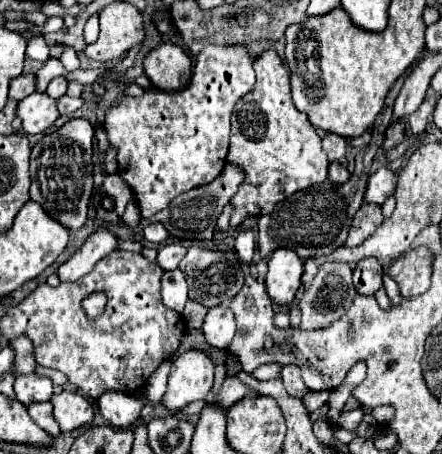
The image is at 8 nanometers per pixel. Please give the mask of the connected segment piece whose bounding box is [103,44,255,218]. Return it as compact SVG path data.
M241 44L205 46L195 60L189 86L177 92L147 90L141 98L125 96L117 106L109 110L103 124L107 132L107 140L119 150L117 154L119 176L137 194L137 204L143 218L157 214L179 194L209 184L211 180L215 180L215 176L221 174L229 150L229 122L231 122L233 106L255 86L253 60L255 54L245 52Z

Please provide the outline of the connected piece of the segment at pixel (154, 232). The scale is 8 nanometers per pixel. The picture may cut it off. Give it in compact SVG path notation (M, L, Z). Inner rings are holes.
M153 222L153 224L149 224L149 226L143 228L143 236L145 236L145 240L149 240L149 242L161 244L161 242L165 242L165 240L169 238L169 232L165 230L165 226L163 226L161 222Z

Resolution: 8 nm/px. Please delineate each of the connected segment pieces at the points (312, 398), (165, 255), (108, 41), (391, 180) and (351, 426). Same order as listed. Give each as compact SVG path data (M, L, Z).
M308 391L303 397L303 402L309 413L312 413L327 404L328 399L329 391Z
M169 242L163 248L159 248L157 264L163 270L175 270L175 268L179 268L179 262L185 258L185 254L187 254L185 246L181 246L179 242Z
M113 2L101 14L101 32L97 42L85 48L85 54L97 62L119 60L127 50L143 40L143 16L135 4Z
M379 168L375 174L371 174L365 190L365 202L383 204L395 190L395 178L397 174L391 168Z
M358 408L353 411L349 411L348 415L344 415L343 417L343 426L347 430L354 430L363 420L365 412L362 408Z

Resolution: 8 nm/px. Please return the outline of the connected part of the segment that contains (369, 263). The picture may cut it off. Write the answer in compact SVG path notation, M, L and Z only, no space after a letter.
M363 258L353 272L353 284L359 294L369 296L369 294L375 294L383 286L381 276L383 276L383 266L379 264L379 260Z

